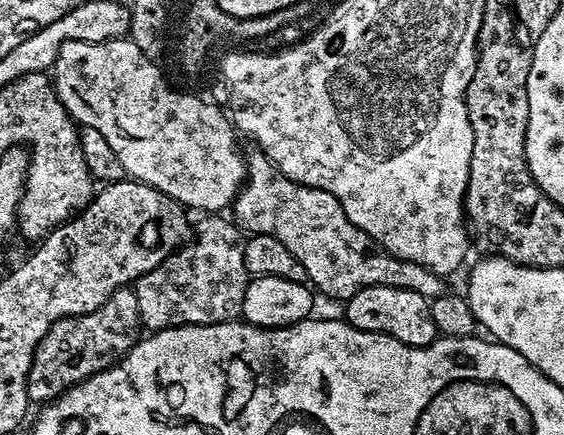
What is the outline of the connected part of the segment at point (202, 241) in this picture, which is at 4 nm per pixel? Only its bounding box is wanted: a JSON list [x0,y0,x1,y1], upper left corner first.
[134,214,249,329]

